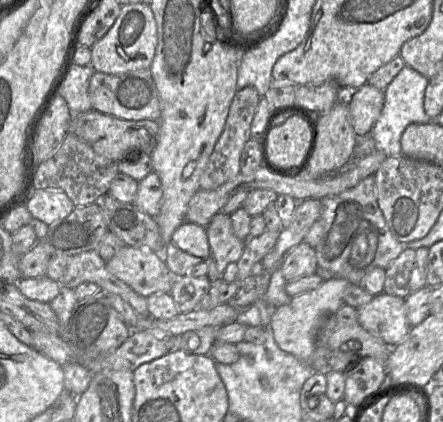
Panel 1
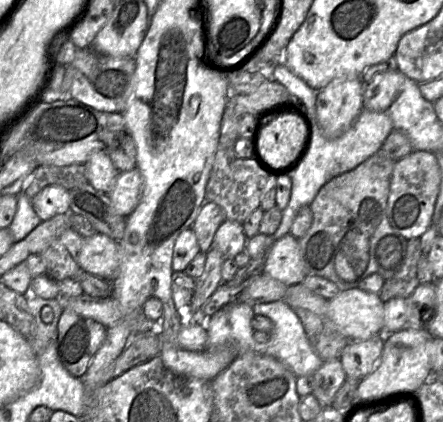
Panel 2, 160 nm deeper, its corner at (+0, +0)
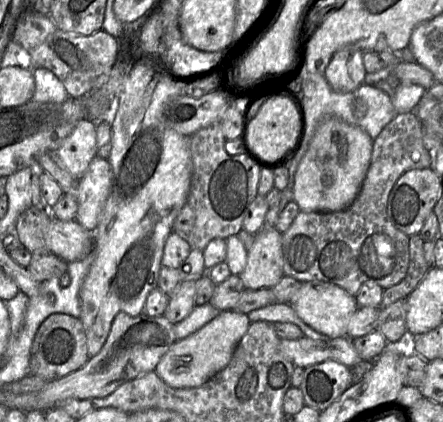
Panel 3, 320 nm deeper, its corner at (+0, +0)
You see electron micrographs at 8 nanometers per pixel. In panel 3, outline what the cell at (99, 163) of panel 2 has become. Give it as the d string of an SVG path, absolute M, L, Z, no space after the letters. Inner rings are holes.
M89 117L77 123L56 151L59 161L78 179L85 174L96 153L96 121Z

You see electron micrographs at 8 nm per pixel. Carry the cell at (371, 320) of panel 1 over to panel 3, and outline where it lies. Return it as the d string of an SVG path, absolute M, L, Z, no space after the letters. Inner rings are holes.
M320 281L302 282L289 304L307 325L330 339L347 336L349 321L359 308L356 298L347 291L337 285Z

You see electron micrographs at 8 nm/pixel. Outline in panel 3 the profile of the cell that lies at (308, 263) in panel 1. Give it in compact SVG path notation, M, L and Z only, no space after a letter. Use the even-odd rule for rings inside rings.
M264 224L255 234L246 266L239 276L245 289L272 289L284 276L283 265L282 233Z

